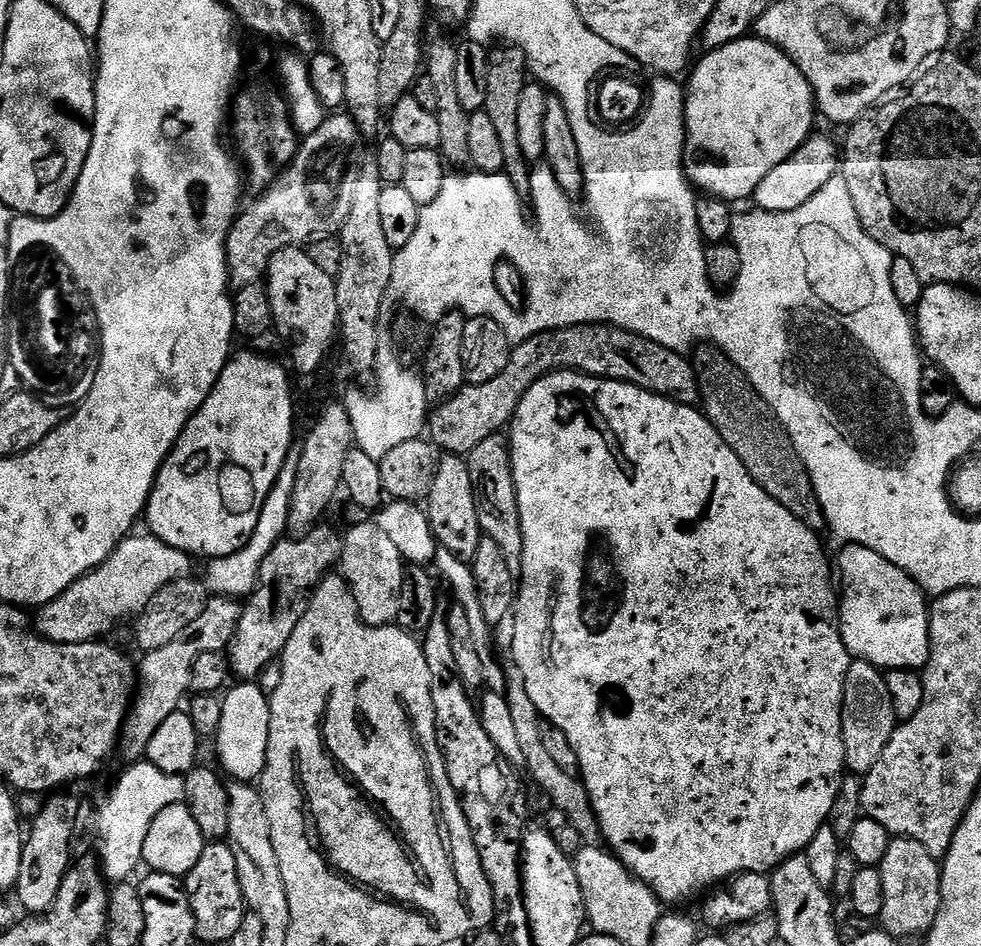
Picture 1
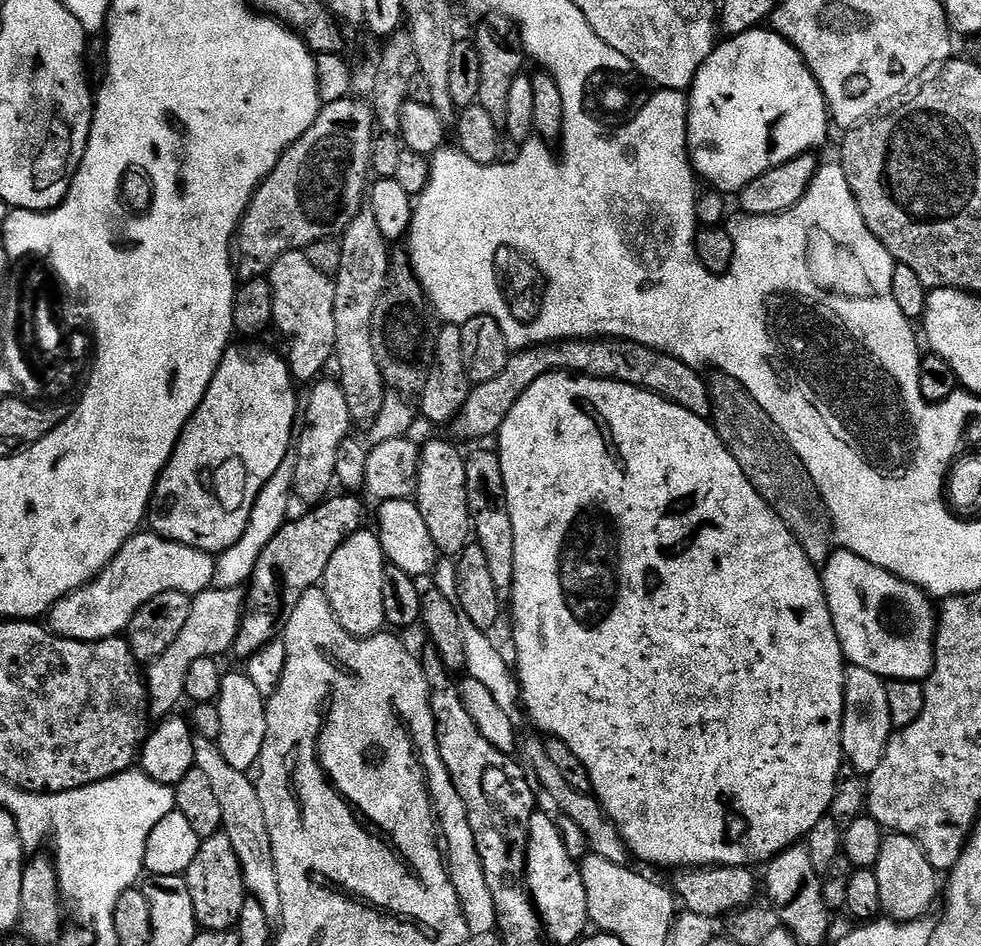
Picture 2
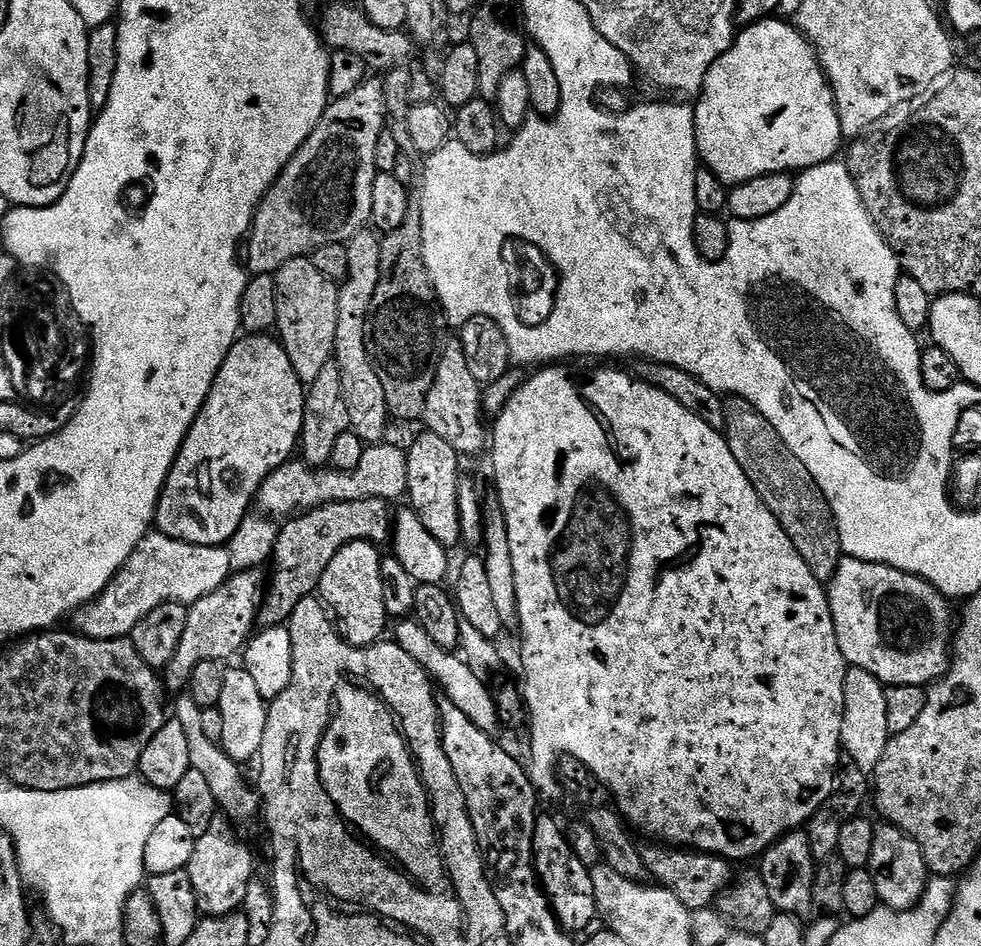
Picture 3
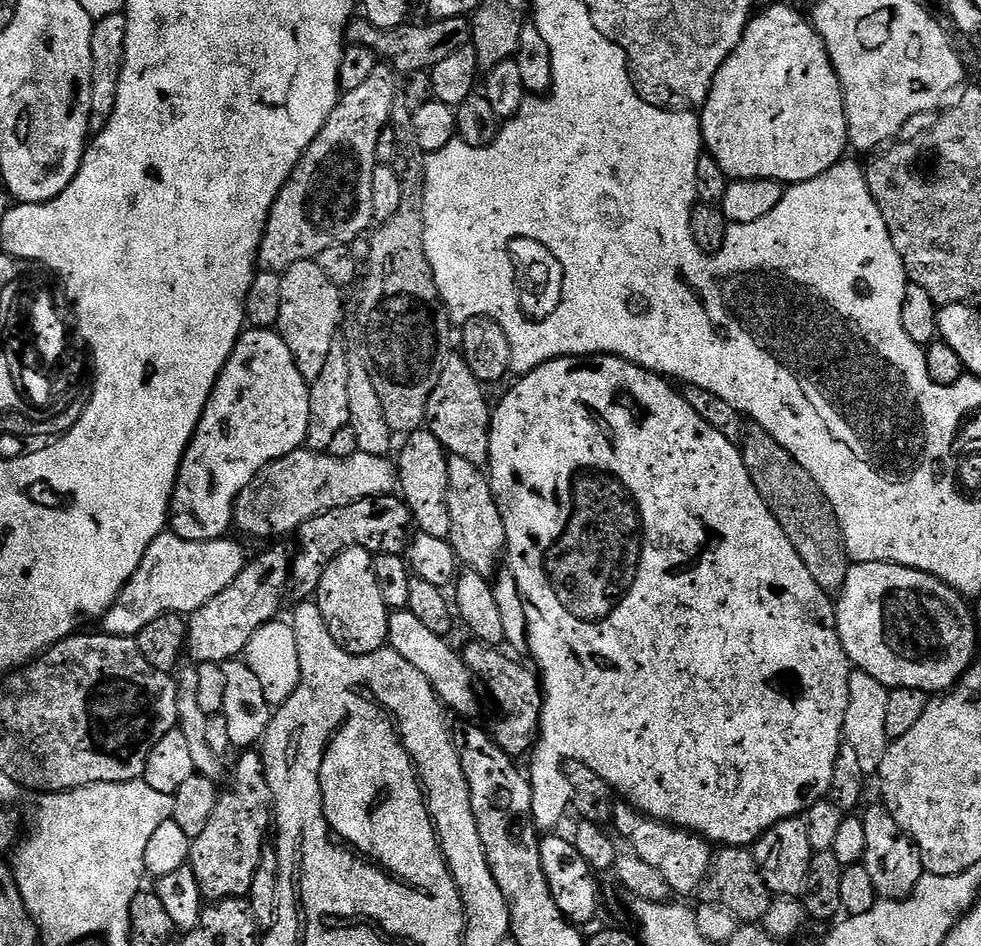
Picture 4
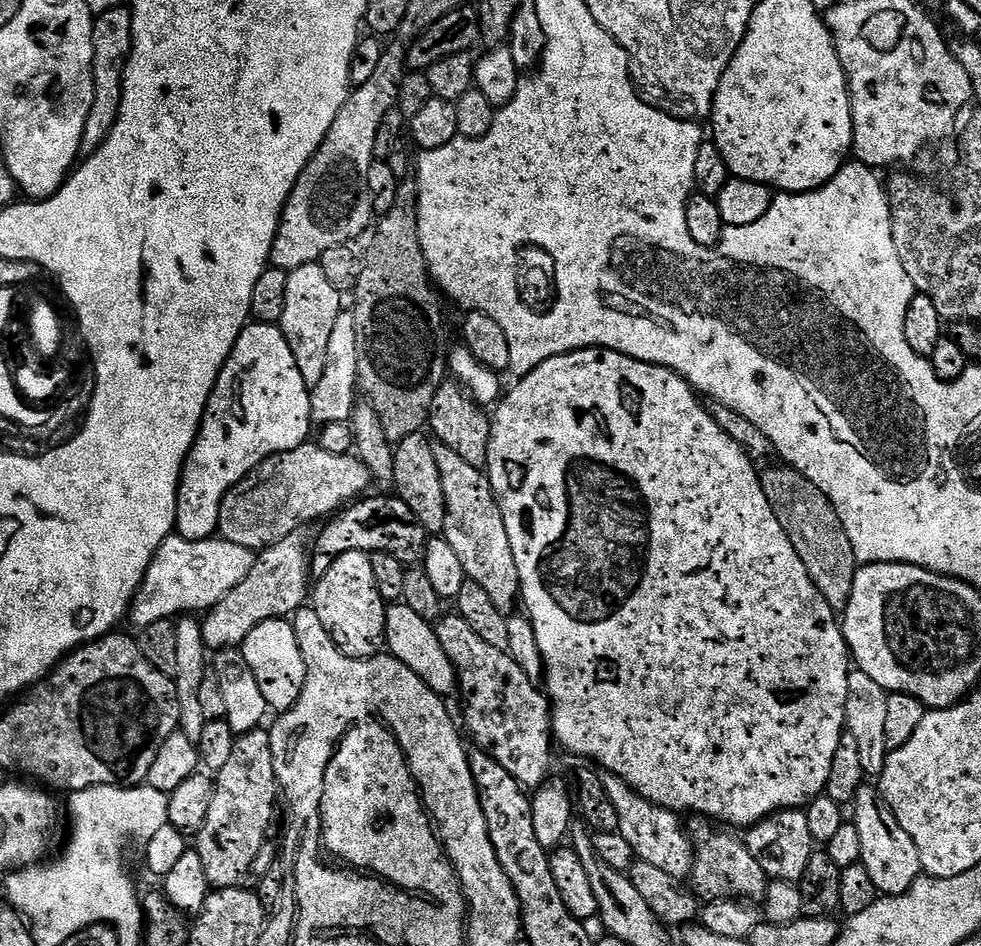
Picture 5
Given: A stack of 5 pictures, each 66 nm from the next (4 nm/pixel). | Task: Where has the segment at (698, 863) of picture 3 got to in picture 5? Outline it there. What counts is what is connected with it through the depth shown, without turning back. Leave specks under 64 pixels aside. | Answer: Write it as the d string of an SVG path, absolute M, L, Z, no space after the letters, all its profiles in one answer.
M608 774L604 776L606 794L610 794L610 802L614 802L614 811L618 813L616 831L630 842L637 860L650 862L650 866L663 870L665 874L687 881L692 875L692 864L696 861L694 841L686 831L686 824L677 813L668 808L658 806L635 792L622 778Z

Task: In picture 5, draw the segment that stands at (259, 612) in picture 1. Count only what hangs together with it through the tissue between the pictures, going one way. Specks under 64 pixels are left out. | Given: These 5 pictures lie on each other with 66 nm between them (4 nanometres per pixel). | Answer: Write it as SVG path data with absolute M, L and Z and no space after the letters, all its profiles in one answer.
M395 494L375 495L357 499L347 505L339 515L329 519L323 525L325 528L314 536L314 543L310 548L312 558L310 572L313 577L318 578L326 574L326 570L330 570L336 557L347 552L394 554L394 558L398 558L398 562L406 566L416 566L423 561L430 533L418 522L418 518L414 518L410 506L406 506L406 502L402 502L399 496Z

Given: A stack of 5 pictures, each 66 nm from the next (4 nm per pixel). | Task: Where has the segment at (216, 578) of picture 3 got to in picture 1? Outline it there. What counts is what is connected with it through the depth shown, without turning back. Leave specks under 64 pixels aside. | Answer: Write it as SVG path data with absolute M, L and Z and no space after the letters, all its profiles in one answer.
M143 534L144 536L129 535L119 546L116 547L100 563L97 568L87 572L80 580L70 585L62 595L54 598L48 604L43 605L35 613L34 628L40 635L48 640L54 641L55 644L87 644L89 642L99 641L119 620L124 620L128 615L139 613L145 604L151 602L154 594L162 590L170 582L182 580L193 575L192 564L193 557L182 550L174 550L174 546L166 546L157 536Z

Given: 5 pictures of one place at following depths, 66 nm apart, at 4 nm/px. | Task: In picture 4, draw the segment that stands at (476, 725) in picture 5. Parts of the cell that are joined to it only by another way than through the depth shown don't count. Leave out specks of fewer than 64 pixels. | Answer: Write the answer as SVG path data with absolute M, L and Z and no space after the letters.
M472 642L468 649L463 649L464 664L473 674L477 681L484 683L484 688L488 691L488 696L492 699L492 725L490 731L492 739L502 750L506 750L508 755L513 758L520 758L520 755L531 749L537 743L540 731L540 705L542 703L542 684L538 679L537 673L528 668L523 668L511 655L503 656L501 649L496 646L489 646L479 642Z

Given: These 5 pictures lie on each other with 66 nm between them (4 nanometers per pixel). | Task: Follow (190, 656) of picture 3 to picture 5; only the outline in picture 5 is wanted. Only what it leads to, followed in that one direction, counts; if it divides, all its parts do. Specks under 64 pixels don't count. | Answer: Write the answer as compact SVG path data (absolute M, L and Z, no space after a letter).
M304 530L286 534L286 538L274 542L274 546L263 549L257 555L256 564L250 570L250 574L246 578L242 578L242 582L238 582L238 586L234 586L234 590L230 590L230 594L226 594L226 598L222 598L222 602L218 602L213 608L208 609L202 620L205 648L209 650L239 649L259 623L266 622L268 619L291 617L298 609L305 607L310 596L310 569L312 567L308 534Z

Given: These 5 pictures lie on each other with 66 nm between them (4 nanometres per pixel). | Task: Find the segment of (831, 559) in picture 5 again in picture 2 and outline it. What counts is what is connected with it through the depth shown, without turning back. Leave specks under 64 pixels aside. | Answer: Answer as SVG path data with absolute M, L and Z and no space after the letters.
M723 374L713 377L708 380L712 427L722 438L726 450L734 454L734 462L742 466L750 486L758 490L760 497L776 511L778 518L786 522L794 538L798 538L810 562L823 566L834 551L834 529L828 507L814 486L814 478L810 478L798 454L794 454L794 450L784 441L782 430L778 430L770 414L766 414L766 410L762 410L762 406L754 402L754 398L742 386L742 382Z

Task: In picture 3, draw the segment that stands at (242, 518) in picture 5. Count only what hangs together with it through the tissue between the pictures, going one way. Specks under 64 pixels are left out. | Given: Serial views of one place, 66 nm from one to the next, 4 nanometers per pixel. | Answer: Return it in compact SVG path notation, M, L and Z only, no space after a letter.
M381 442L365 447L362 462L345 472L335 470L313 470L305 464L303 459L293 458L288 463L270 473L260 483L260 490L256 493L255 503L260 504L259 511L264 516L272 518L284 516L291 518L309 508L317 508L323 504L334 502L354 502L366 498L378 498L395 502L408 491L406 480L407 451L396 444Z

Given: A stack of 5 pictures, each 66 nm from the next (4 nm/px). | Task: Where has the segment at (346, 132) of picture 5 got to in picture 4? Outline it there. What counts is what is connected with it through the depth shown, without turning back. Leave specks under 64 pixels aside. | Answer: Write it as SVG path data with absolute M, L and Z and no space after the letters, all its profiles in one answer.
M377 62L363 86L358 86L355 90L341 95L330 118L326 118L326 126L322 126L322 130L318 130L318 138L314 138L314 142L310 142L310 146L294 166L290 178L282 186L282 190L270 210L264 237L256 255L259 271L282 274L287 268L294 266L294 262L315 260L318 254L322 254L322 250L327 250L330 246L351 245L373 227L374 170L378 166L375 151L378 136L382 134L384 128L389 127L392 119L392 107L397 98L398 74L387 62Z

